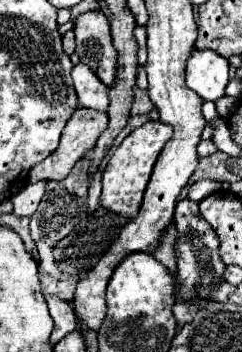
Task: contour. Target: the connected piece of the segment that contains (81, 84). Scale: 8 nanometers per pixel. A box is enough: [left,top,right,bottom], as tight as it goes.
[73,63,109,111]

